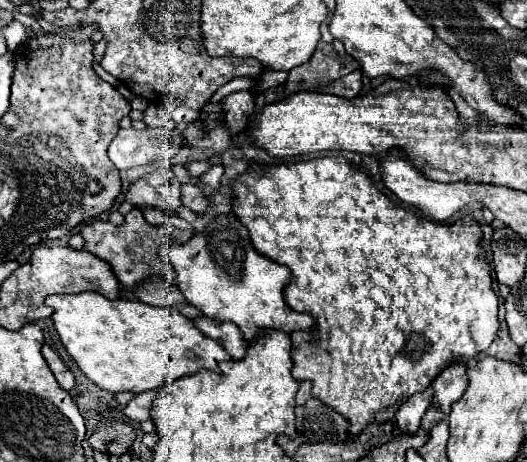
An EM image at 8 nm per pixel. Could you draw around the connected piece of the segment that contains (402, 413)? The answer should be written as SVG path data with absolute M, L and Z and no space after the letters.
M425 389L423 393L415 393L413 397L409 397L397 411L395 415L395 421L397 421L397 427L403 431L403 433L415 433L419 429L419 423L421 423L421 417L425 413L425 409L429 407L429 393L433 393L433 389Z

